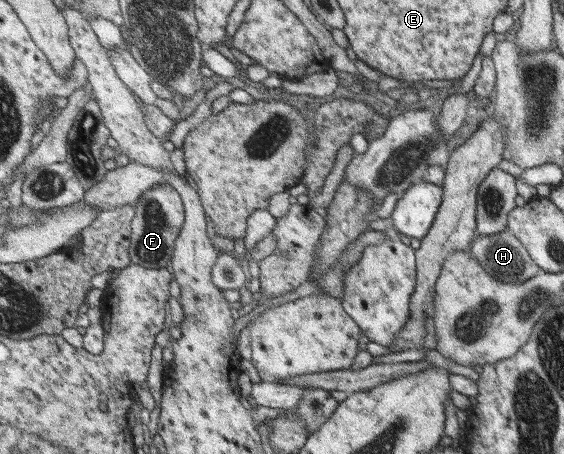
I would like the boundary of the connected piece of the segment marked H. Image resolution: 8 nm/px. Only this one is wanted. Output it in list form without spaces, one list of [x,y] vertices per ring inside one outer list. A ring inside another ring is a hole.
[[[507,229],[492,235],[475,236],[468,251],[485,273],[501,282],[522,283],[540,269]]]

